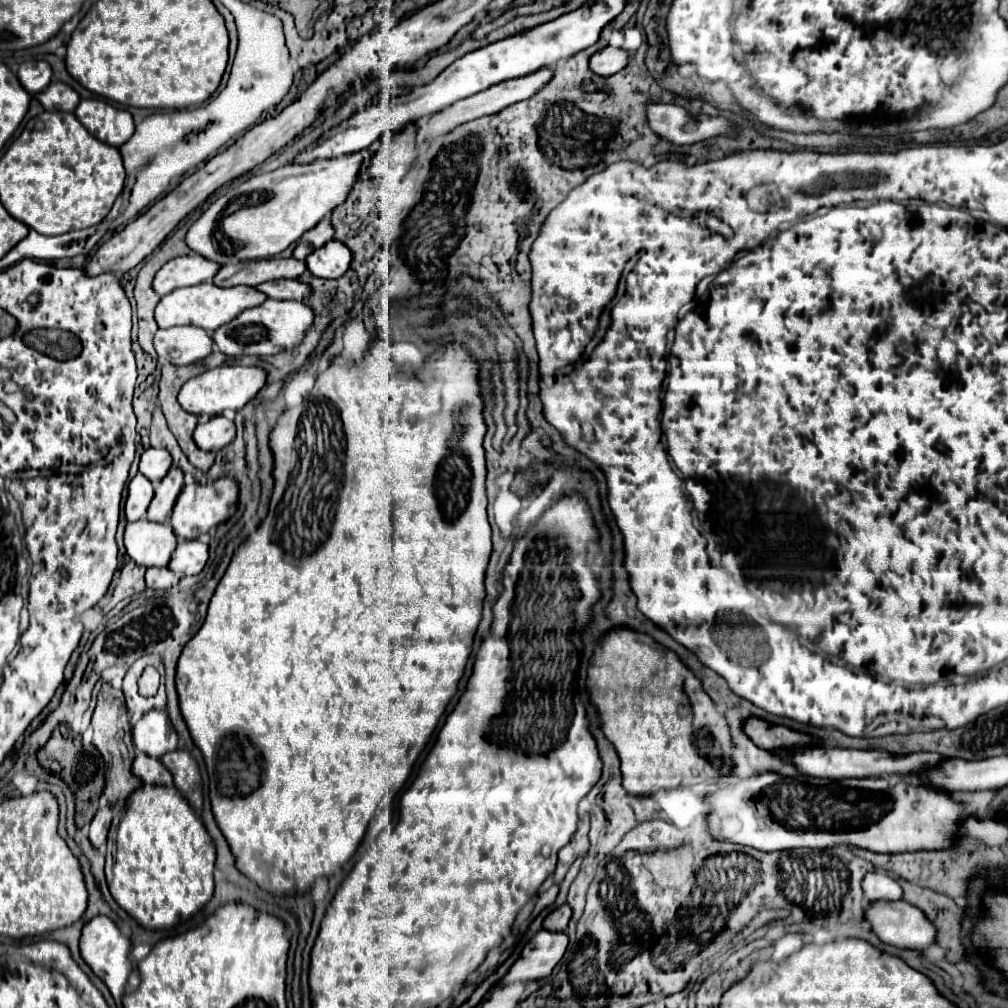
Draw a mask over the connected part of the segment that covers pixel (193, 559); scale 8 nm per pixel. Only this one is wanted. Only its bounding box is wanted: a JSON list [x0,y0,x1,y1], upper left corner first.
[168,540,208,576]

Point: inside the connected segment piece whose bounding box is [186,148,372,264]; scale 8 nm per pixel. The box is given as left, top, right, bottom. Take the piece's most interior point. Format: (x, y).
(269, 216)

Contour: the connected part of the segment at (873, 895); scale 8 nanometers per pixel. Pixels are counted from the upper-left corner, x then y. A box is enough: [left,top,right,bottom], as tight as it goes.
[862,872,902,902]

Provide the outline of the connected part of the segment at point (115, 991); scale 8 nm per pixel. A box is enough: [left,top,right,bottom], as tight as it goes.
[80,916,132,1002]

